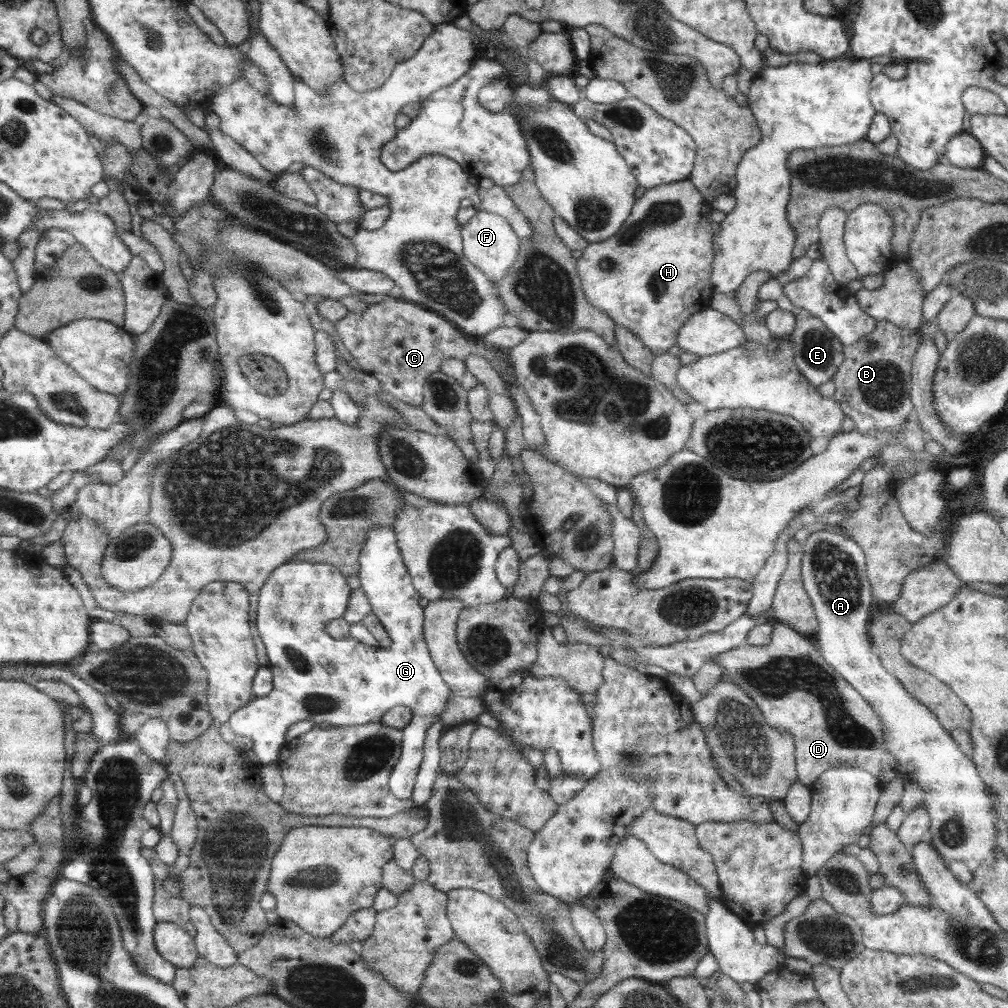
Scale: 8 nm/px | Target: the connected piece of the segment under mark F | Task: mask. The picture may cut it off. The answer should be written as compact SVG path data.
M476 211L476 214L461 227L461 237L463 240L463 253L466 259L478 268L488 281L495 284L506 277L506 273L512 269L512 264L516 262L521 239L516 236L510 223L499 214L488 211Z

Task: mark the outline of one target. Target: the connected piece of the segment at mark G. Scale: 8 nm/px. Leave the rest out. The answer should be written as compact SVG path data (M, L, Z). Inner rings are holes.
M374 525L366 534L366 542L364 542L360 556L360 570L357 576L361 580L361 589L367 594L368 602L373 608L373 613L379 618L379 621L383 624L383 627L388 631L390 638L392 639L392 644L389 647L381 648L373 647L363 642L358 642L353 636L344 637L344 639L334 639L332 636L328 635L324 631L324 626L328 621L334 620L334 618L342 618L343 614L346 612L349 598L351 595L350 585L346 582L346 577L335 567L330 564L316 563L316 562L304 562L290 560L283 565L277 566L276 569L270 573L267 581L262 585L259 592L259 601L257 606L256 614L256 626L257 632L265 644L265 649L268 657L268 667L269 671L273 674L273 689L262 698L255 697L248 704L241 706L238 710L235 710L228 721L228 726L233 730L237 737L248 737L252 740L252 750L256 753L256 757L261 762L261 765L268 765L270 762L278 762L278 756L280 755L280 750L282 749L284 742L284 734L290 730L292 724L296 722L302 722L302 720L310 720L310 722L316 722L317 725L323 726L360 726L372 722L381 722L381 716L388 711L393 706L408 706L412 711L411 721L403 728L404 738L402 738L402 752L400 760L396 761L396 766L394 766L393 772L389 777L389 789L390 792L399 800L410 800L413 789L417 780L418 770L423 758L423 747L424 740L426 737L427 730L431 728L435 720L441 718L441 712L446 706L447 700L451 695L451 690L449 686L442 680L441 674L438 672L432 657L430 656L424 635L423 635L423 607L418 603L420 598L418 591L414 588L411 581L410 573L404 564L402 555L400 554L400 549L398 548L396 541L396 534L393 529L387 527L386 525Z

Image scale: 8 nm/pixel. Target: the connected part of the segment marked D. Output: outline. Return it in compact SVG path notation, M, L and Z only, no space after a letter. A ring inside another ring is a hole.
M778 620L772 622L772 627L767 645L747 645L712 657L713 662L722 667L722 677L738 685L756 703L774 730L788 732L794 737L798 781L811 787L826 771L839 767L859 767L874 776L881 785L902 775L896 770L896 760L882 746L883 724L872 705L824 660L821 650L812 639Z

